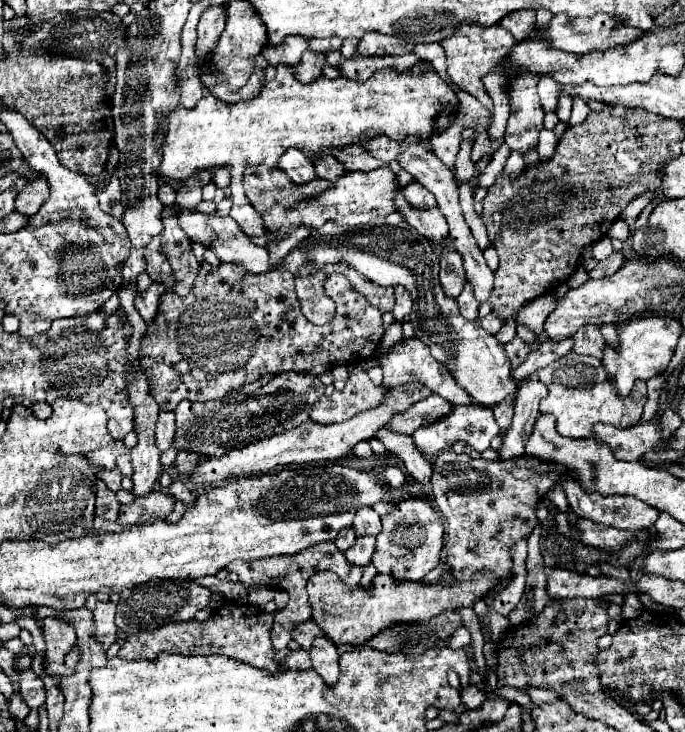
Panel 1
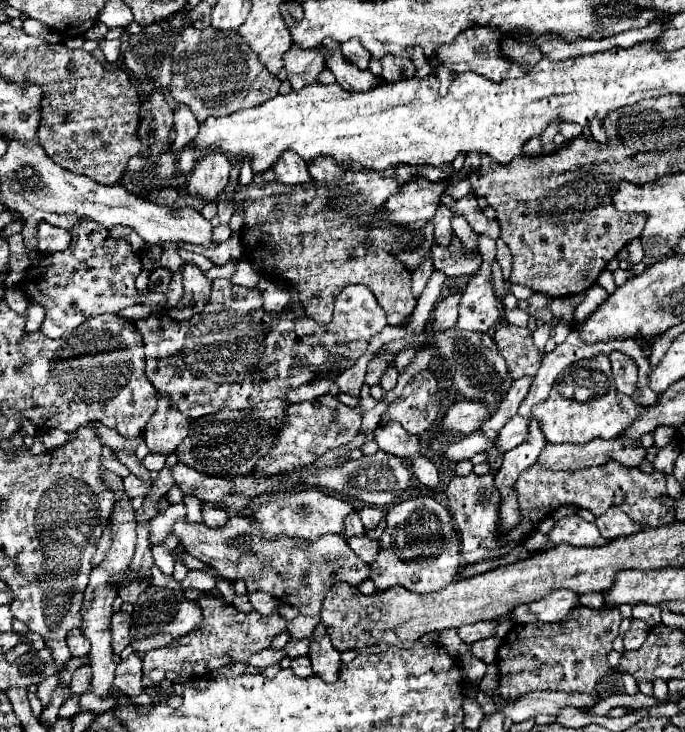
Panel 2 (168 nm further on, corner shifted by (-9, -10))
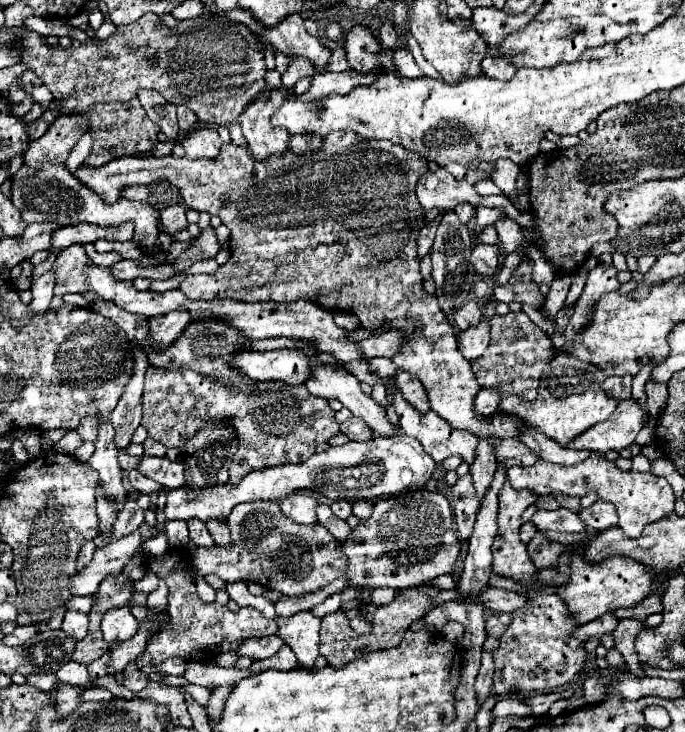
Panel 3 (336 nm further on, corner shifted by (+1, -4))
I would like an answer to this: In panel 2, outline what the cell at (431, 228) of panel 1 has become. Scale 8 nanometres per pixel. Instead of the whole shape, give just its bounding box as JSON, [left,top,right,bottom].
[431,236,481,276]

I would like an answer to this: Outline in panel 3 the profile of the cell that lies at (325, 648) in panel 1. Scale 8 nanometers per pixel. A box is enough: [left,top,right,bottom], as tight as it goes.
[275,612,319,668]

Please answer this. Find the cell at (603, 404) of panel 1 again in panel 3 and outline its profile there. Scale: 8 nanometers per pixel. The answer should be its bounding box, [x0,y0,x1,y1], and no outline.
[499,352,619,446]

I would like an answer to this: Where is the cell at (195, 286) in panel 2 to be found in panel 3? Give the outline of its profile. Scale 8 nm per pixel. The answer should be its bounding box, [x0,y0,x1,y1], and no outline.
[149,310,189,346]

